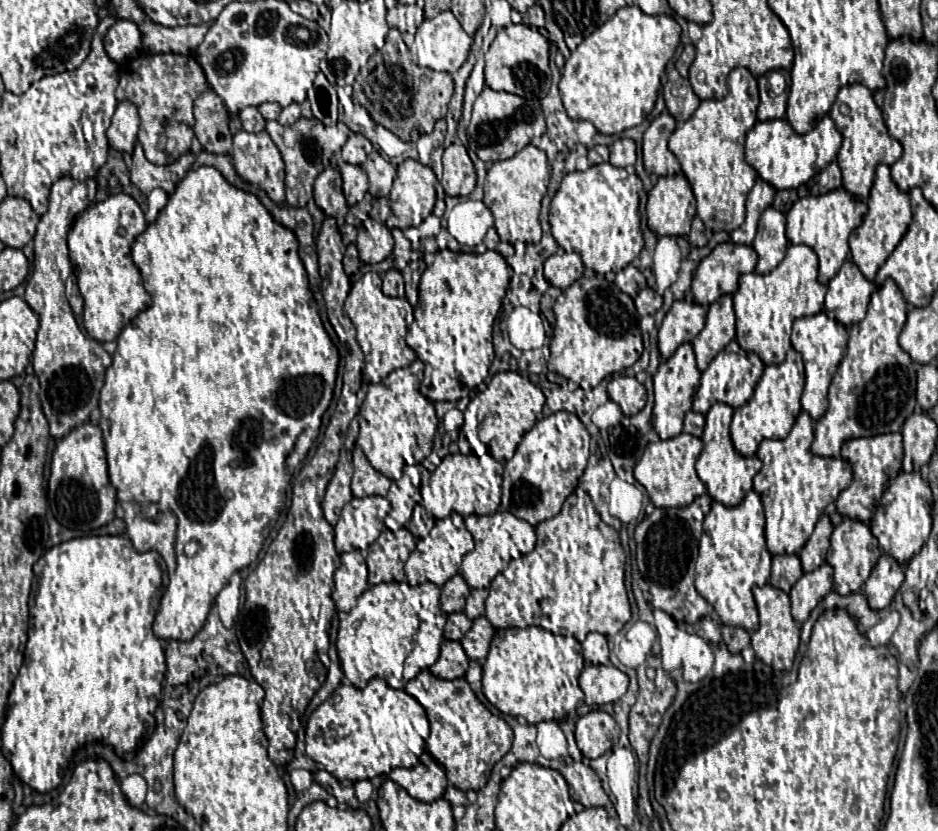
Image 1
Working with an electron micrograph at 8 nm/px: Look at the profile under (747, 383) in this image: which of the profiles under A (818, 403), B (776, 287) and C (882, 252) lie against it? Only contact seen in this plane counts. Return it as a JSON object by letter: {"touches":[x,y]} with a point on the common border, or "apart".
{"A":"apart","B":{"touches":[750,351]},"C":"apart"}

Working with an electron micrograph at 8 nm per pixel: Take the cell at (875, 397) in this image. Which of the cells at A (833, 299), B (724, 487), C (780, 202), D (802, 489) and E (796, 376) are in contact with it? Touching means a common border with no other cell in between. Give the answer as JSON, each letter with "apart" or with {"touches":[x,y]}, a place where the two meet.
{"A":{"touches":[866,309]},"B":"apart","C":"apart","D":{"touches":[817,453]},"E":"apart"}

